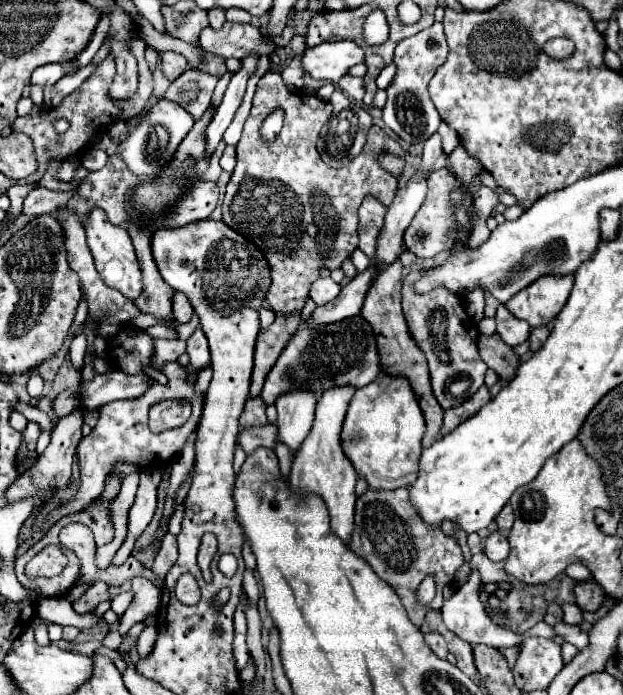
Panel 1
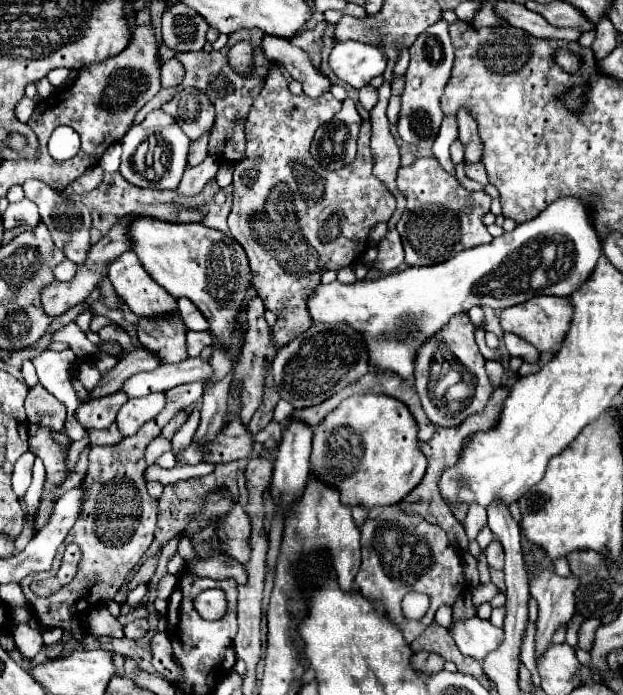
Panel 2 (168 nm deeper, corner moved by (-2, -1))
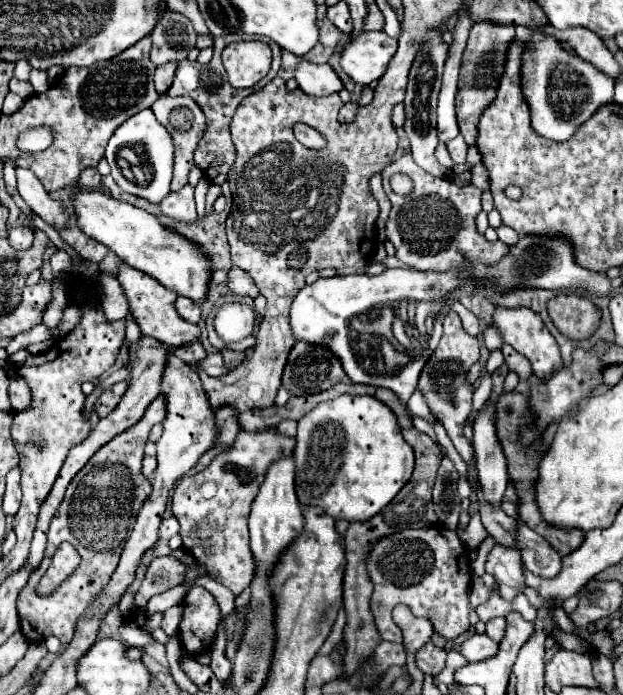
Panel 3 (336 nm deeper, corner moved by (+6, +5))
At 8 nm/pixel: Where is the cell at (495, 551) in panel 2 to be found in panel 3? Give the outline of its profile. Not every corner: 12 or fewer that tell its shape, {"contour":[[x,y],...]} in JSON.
{"contour":[[499,543],[485,569],[497,579],[503,599],[525,589],[521,555]]}

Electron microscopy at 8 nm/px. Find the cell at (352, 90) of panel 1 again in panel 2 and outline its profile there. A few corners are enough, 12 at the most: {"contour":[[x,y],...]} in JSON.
{"contour":[[359,89],[359,101],[367,111],[377,103],[377,89]]}

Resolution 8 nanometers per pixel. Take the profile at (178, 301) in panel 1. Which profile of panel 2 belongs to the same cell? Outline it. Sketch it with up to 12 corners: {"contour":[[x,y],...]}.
{"contour":[[189,299],[177,301],[191,331],[209,331],[207,319]]}

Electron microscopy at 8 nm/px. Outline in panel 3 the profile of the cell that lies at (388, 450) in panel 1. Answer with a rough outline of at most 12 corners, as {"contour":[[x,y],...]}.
{"contour":[[371,395],[299,421],[303,505],[365,521],[411,479],[413,447]]}

